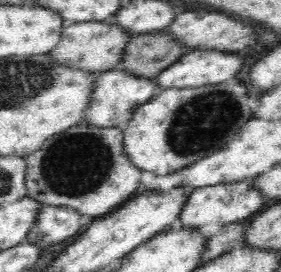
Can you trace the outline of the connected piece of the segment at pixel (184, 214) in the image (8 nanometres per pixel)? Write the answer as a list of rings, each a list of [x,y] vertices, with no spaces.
[[[252,180],[232,184],[210,186],[200,190],[194,190],[185,198],[184,205],[180,207],[178,221],[185,230],[196,230],[205,239],[217,234],[223,227],[235,225],[251,220],[263,210],[264,202],[256,190],[252,189]]]

